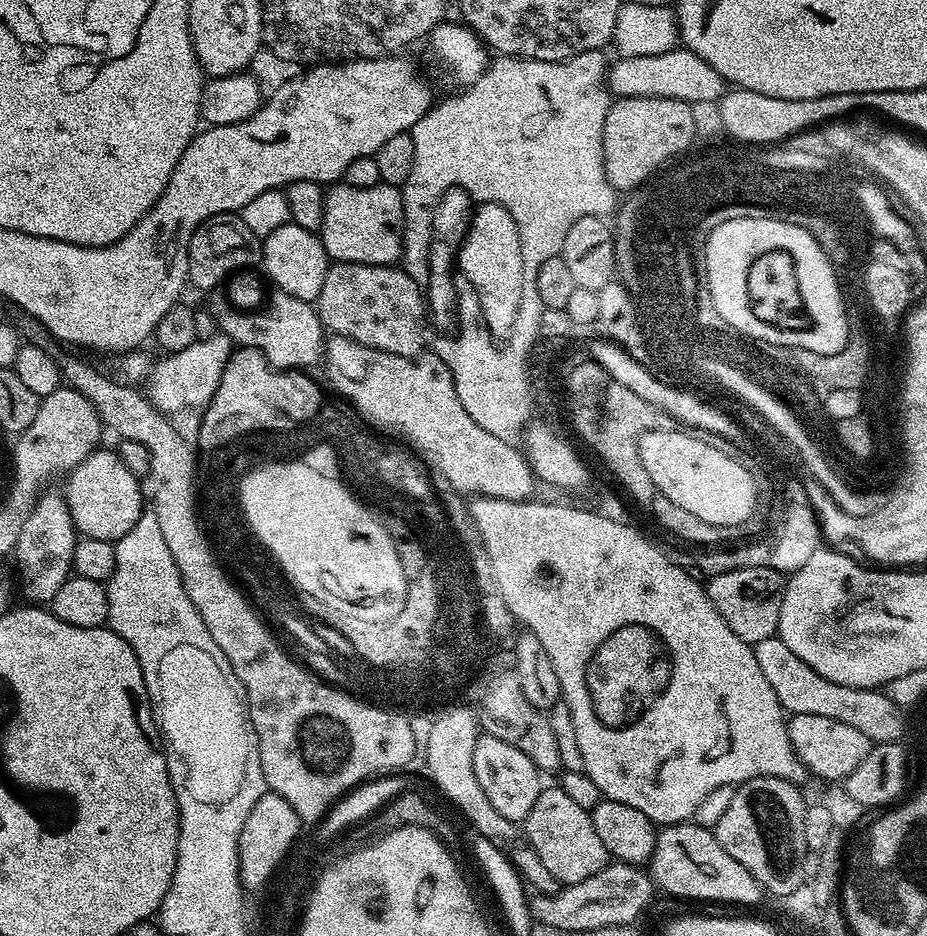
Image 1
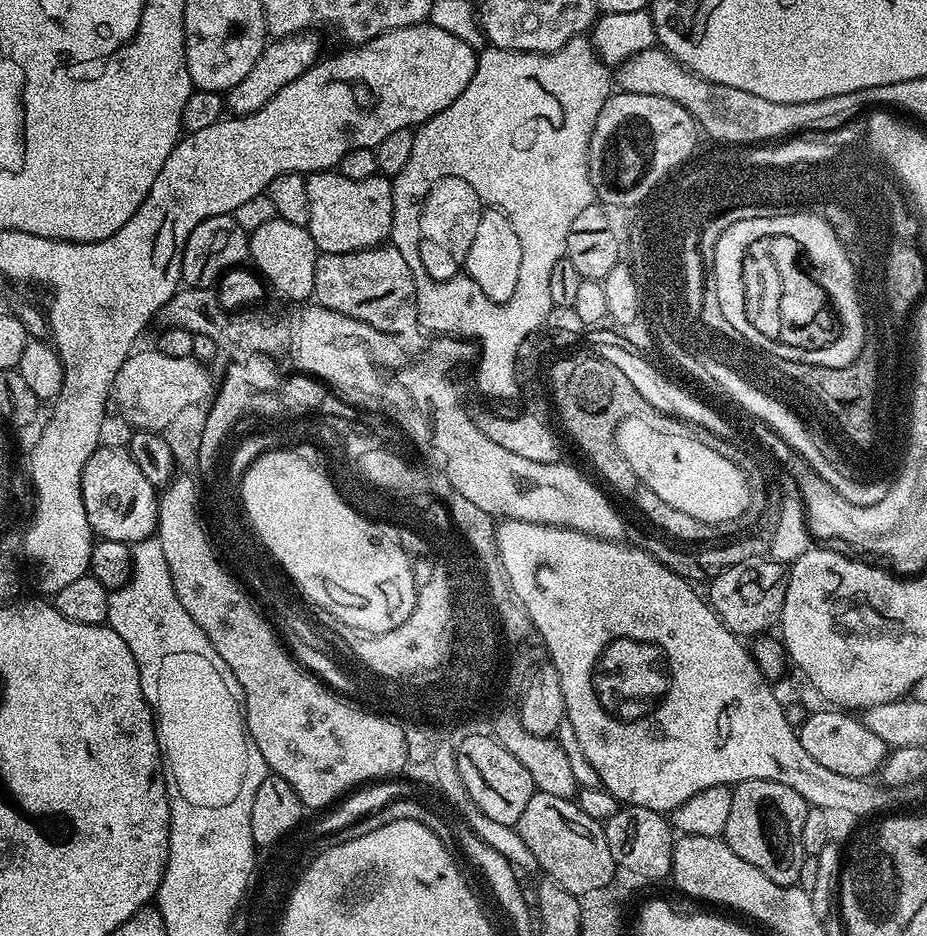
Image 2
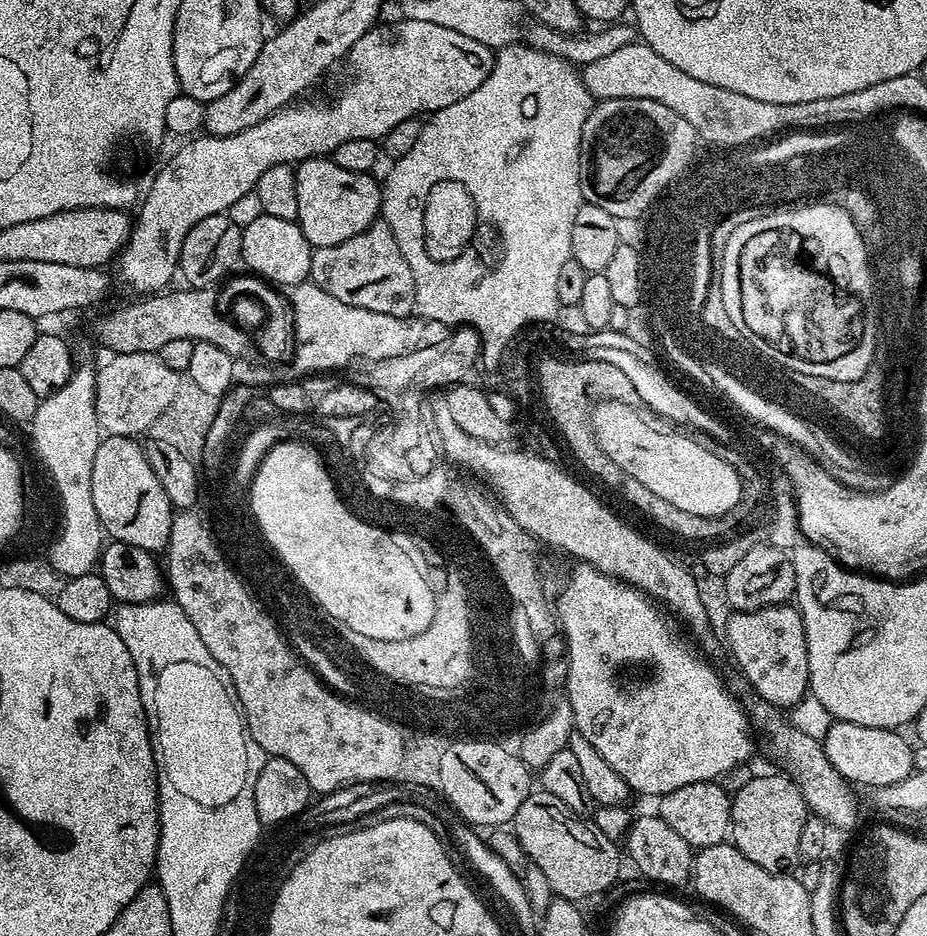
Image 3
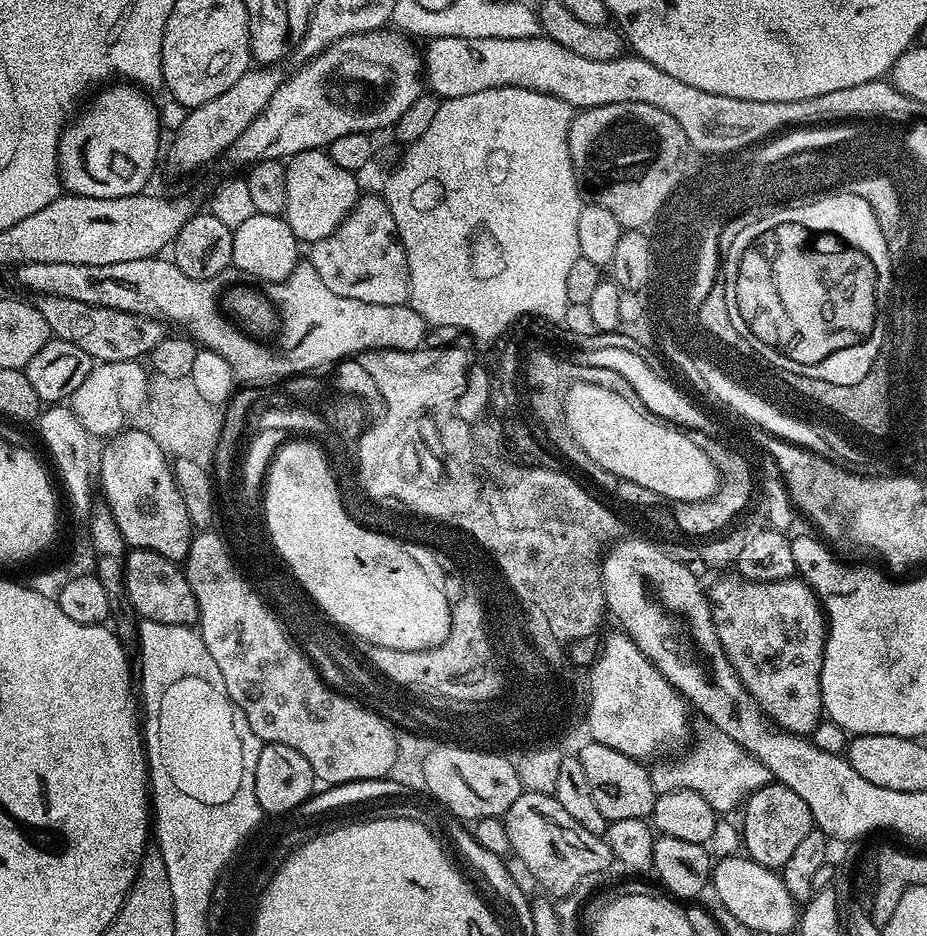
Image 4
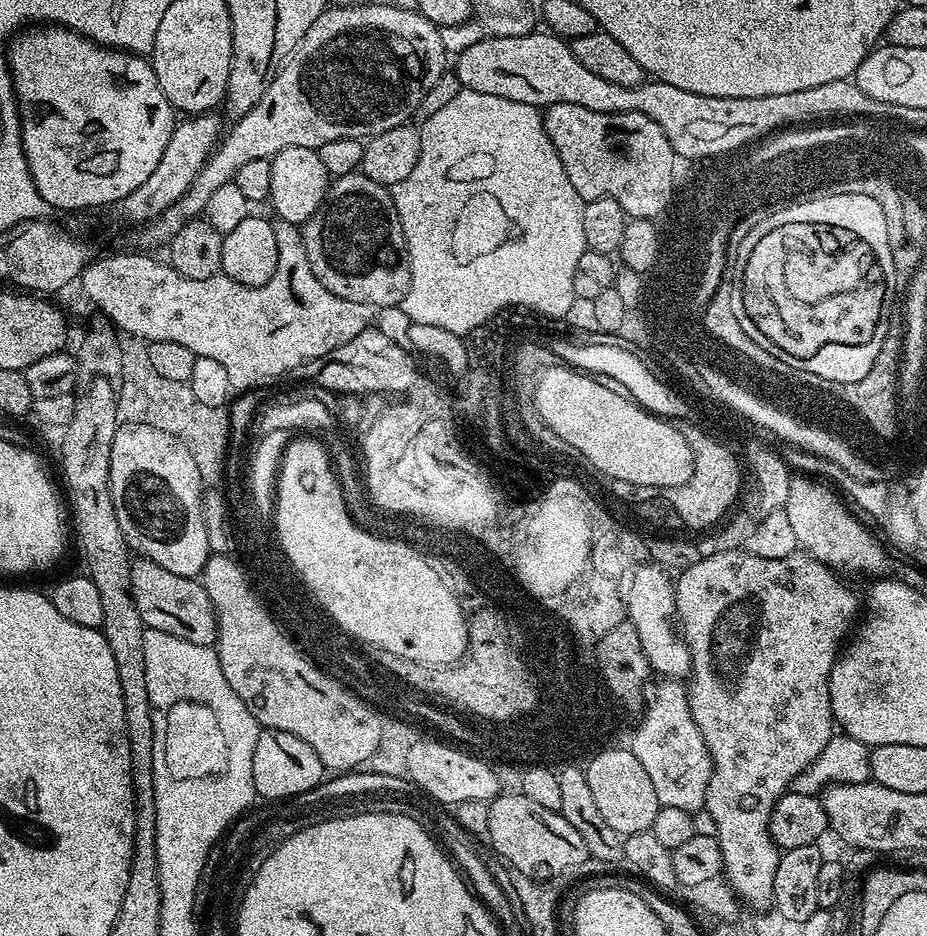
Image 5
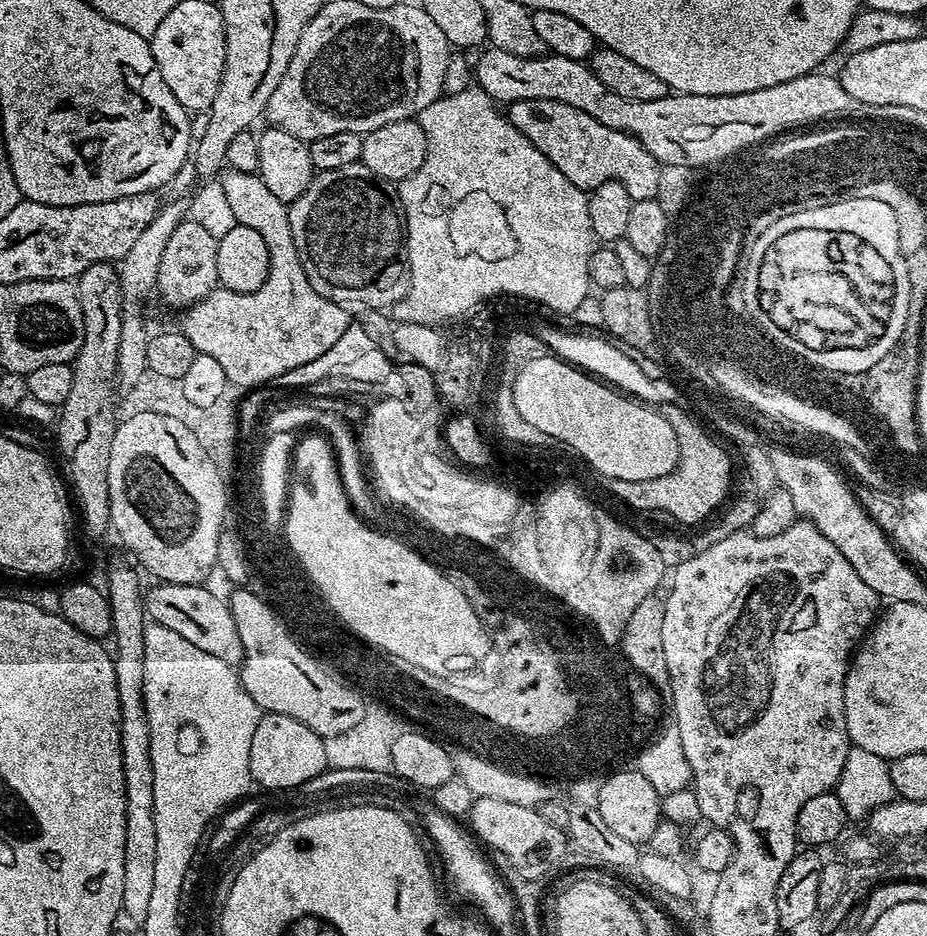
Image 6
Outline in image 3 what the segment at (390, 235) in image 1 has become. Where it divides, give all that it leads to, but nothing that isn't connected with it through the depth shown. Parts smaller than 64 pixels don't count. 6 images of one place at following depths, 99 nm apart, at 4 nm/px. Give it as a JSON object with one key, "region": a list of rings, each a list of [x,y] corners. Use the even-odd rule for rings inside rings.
{"region":[[[312,156],[308,160],[301,160],[295,165],[296,182],[298,184],[298,223],[302,234],[312,243],[313,248],[338,246],[346,242],[346,238],[354,238],[354,234],[362,234],[380,216],[380,189],[382,187],[375,175],[366,172],[351,172],[342,170],[330,158]]]}

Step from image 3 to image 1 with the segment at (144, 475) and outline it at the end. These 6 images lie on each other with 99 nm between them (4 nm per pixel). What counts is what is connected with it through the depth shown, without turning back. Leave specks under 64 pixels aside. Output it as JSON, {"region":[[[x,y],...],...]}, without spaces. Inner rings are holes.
{"region":[[[119,451],[91,452],[77,468],[67,473],[66,480],[68,485],[62,488],[62,495],[81,537],[115,542],[131,530],[134,522],[138,522],[146,496],[141,481],[126,470],[126,462],[122,462]]]}

